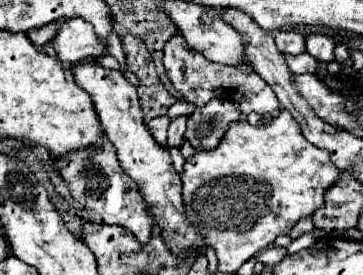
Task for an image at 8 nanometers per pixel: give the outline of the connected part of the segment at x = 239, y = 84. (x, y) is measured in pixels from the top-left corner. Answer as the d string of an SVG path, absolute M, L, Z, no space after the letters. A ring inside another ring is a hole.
M174 35L172 39L168 39L168 43L164 47L164 67L166 67L166 73L172 81L172 85L180 91L182 99L192 103L198 109L204 107L204 103L208 103L212 99L232 99L240 105L240 111L244 115L248 115L248 113L268 115L278 109L278 99L276 99L272 87L268 87L268 83L264 83L264 79L260 79L260 75L256 75L256 71L252 71L252 67L248 67L244 63L236 65L236 67L212 63L198 51L190 49L180 35Z

